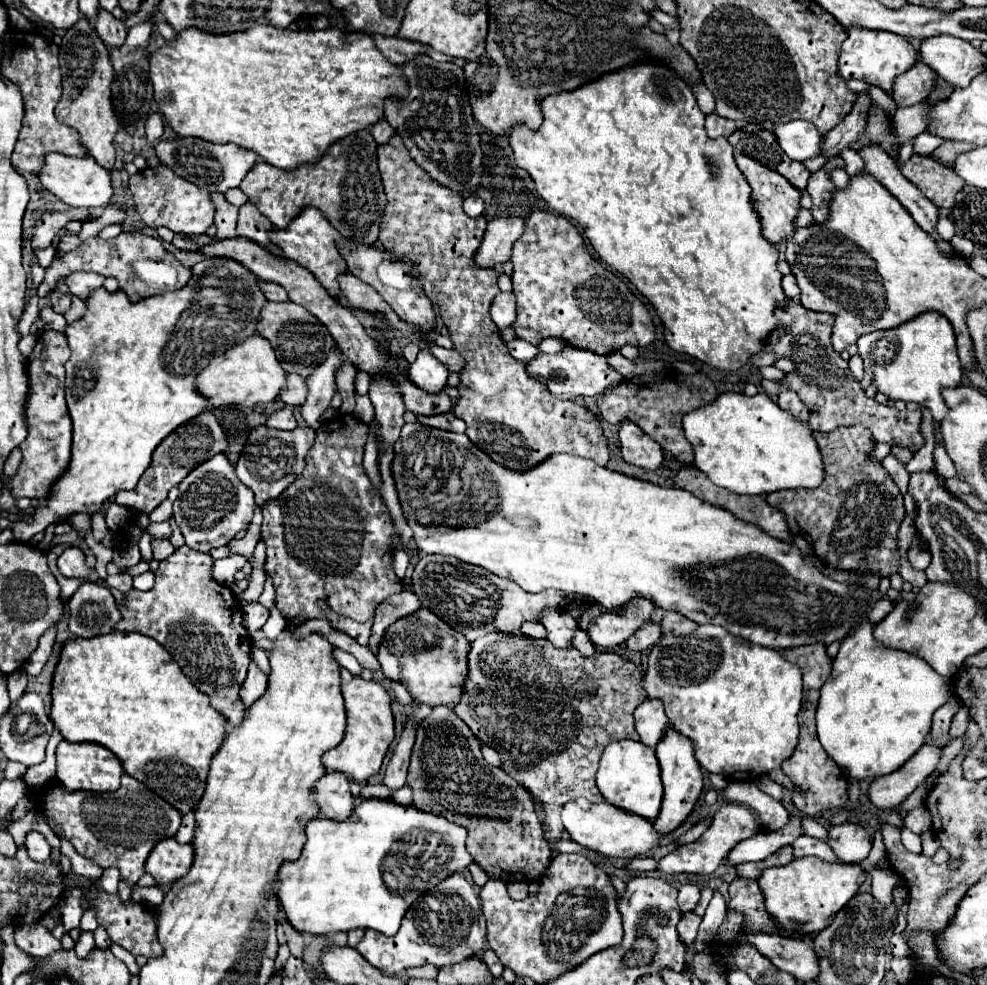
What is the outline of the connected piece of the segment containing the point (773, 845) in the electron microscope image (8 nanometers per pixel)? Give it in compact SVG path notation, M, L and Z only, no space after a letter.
M792 815L792 819L788 821L788 825L784 825L778 831L762 831L760 835L754 835L752 839L738 843L730 855L728 855L728 863L730 865L740 865L746 861L762 861L768 855L776 853L778 849L790 845L798 835L802 835L802 825L798 815Z

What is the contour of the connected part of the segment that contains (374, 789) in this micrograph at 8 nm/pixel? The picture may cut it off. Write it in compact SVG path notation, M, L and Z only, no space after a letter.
M364 785L360 791L360 799L390 799L392 793L388 793L388 789L384 789L384 785Z

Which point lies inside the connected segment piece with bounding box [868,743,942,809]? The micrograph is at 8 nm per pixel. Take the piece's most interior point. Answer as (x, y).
(888, 792)

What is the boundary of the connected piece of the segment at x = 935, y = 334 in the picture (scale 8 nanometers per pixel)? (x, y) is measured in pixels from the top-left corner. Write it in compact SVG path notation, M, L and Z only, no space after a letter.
M920 313L914 319L886 331L874 331L858 339L864 367L874 371L872 385L892 401L914 401L932 411L934 419L946 417L942 389L960 383L962 365L956 355L956 337L942 313Z

